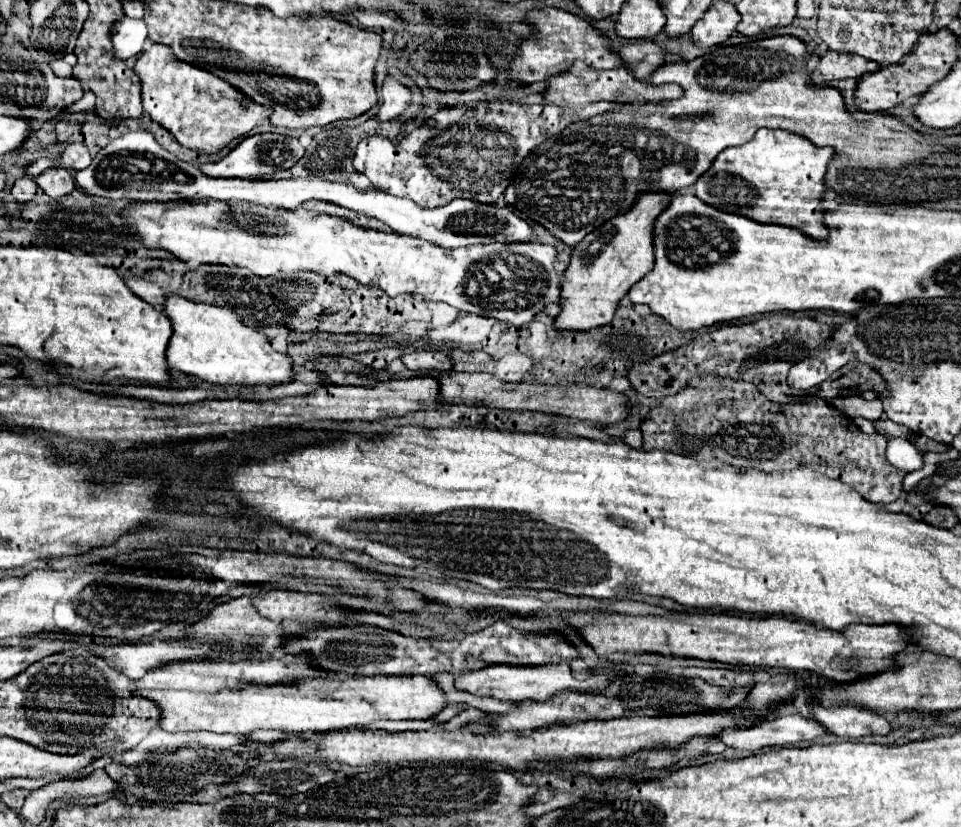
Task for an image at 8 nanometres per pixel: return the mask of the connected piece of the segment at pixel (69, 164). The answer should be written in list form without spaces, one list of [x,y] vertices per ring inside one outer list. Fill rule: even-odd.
[[[80,142],[68,144],[66,150],[62,152],[62,162],[64,162],[64,168],[68,168],[70,172],[84,170],[88,166],[88,148]]]

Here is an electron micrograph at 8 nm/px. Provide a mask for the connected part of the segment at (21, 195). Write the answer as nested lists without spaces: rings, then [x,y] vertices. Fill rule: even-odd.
[[[24,176],[24,178],[20,178],[20,180],[14,184],[12,196],[14,196],[16,202],[22,202],[22,204],[24,204],[24,202],[30,202],[30,200],[36,196],[36,190],[38,190],[36,182],[34,182],[32,178]]]

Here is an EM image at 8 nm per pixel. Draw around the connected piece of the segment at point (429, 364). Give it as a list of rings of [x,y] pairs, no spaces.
[[[422,350],[422,352],[412,352],[402,356],[402,362],[410,370],[452,370],[454,362],[450,356],[446,356],[440,350]]]

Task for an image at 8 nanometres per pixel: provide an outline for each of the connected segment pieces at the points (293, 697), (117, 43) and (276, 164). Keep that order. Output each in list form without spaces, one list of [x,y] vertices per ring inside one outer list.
[[[346,676],[346,678],[306,678],[294,684],[244,688],[244,690],[222,690],[218,694],[200,694],[186,690],[146,690],[138,688],[134,696],[156,702],[160,708],[160,728],[166,732],[252,732],[252,730],[282,730],[282,732],[318,732],[318,730],[340,730],[348,726],[366,726],[374,720],[428,720],[446,706],[446,694],[426,676]]]
[[[122,18],[112,26],[110,40],[112,40],[112,56],[116,60],[136,58],[142,52],[148,28],[142,20]]]
[[[256,134],[256,136],[244,138],[220,162],[216,162],[216,164],[204,164],[200,168],[208,176],[222,176],[222,178],[264,178],[264,176],[272,176],[278,170],[292,168],[302,156],[304,156],[304,148],[302,148],[302,144],[300,144],[298,138],[282,136],[282,134]]]

